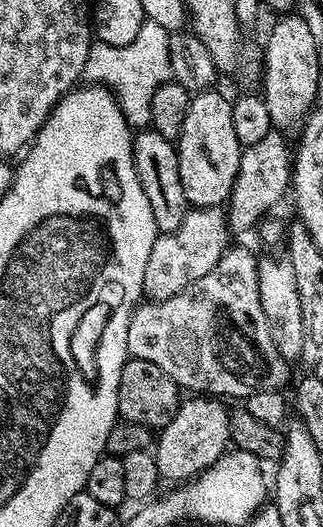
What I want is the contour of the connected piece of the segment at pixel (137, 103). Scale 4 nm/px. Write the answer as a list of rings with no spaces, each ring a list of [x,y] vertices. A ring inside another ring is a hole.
[[[146,19],[131,44],[117,47],[97,40],[91,45],[84,77],[90,83],[99,83],[114,92],[119,108],[134,129],[143,130],[150,125],[153,94],[172,79],[170,37],[170,32],[163,26]]]

